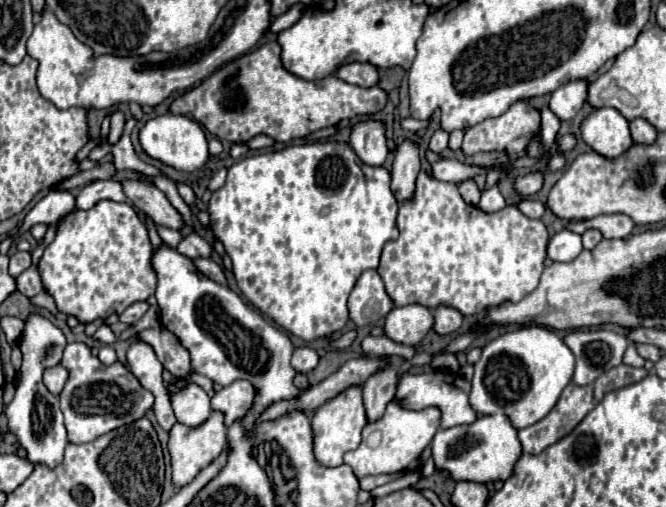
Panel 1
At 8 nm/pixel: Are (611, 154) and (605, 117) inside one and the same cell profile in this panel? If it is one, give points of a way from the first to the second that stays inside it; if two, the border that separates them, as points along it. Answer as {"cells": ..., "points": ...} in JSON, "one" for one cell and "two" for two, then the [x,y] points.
{"cells":"one","points":[[604,134]]}

